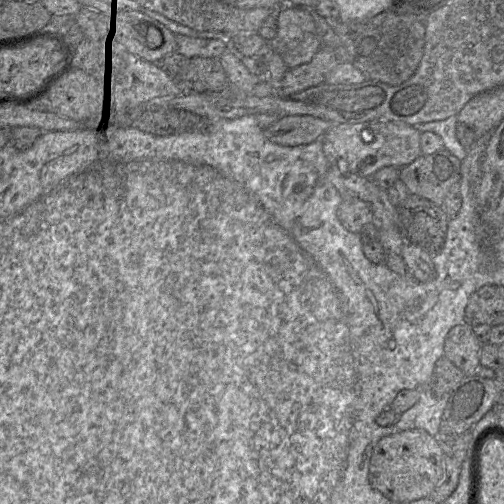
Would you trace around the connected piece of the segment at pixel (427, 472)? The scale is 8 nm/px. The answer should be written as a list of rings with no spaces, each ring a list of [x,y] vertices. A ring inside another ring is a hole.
[[[406,430],[383,437],[375,446],[369,466],[372,487],[395,502],[428,498],[444,477],[444,455],[436,437],[424,430]]]

